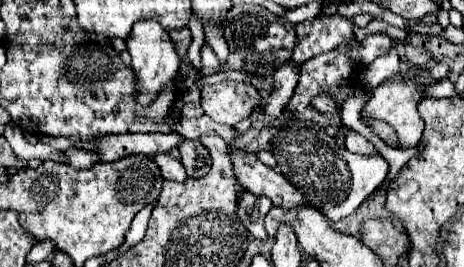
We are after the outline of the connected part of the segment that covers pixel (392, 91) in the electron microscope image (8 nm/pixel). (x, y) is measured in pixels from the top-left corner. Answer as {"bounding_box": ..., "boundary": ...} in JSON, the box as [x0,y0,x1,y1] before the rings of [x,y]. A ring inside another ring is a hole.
{"bounding_box":[362,71,434,149],"boundary":[[[422,71],[418,73],[416,79],[404,79],[402,75],[396,75],[396,77],[390,77],[384,81],[384,85],[378,85],[374,89],[374,95],[370,97],[370,101],[364,105],[362,109],[362,115],[366,119],[380,119],[380,121],[386,121],[398,135],[398,147],[400,149],[408,149],[408,147],[416,147],[420,137],[422,137],[422,131],[424,131],[424,121],[420,119],[418,111],[416,111],[416,105],[418,101],[422,99],[418,87],[422,85],[428,85],[432,83],[434,79]]]}

